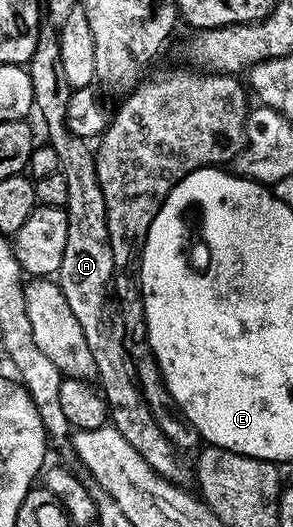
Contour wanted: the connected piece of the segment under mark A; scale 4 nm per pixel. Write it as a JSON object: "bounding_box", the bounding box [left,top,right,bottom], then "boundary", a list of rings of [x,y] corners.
{"bounding_box":[28,24,196,488],"boundary":[[[46,24],[38,31],[36,48],[28,63],[32,80],[34,107],[46,125],[48,144],[59,157],[58,169],[68,184],[68,200],[64,207],[68,216],[68,240],[64,244],[64,260],[56,275],[58,287],[72,308],[72,316],[84,331],[84,338],[92,348],[96,359],[98,376],[96,385],[106,400],[109,425],[113,426],[136,452],[164,480],[173,486],[190,488],[196,482],[196,470],[185,453],[179,450],[160,432],[160,424],[152,416],[138,384],[138,369],[130,355],[126,319],[121,313],[114,314],[114,302],[110,299],[110,281],[116,278],[110,241],[108,240],[108,216],[104,208],[104,192],[100,192],[100,180],[96,176],[95,151],[85,138],[76,136],[68,128],[68,100],[72,87],[64,76],[64,60],[60,60],[60,40],[53,25]]]}

